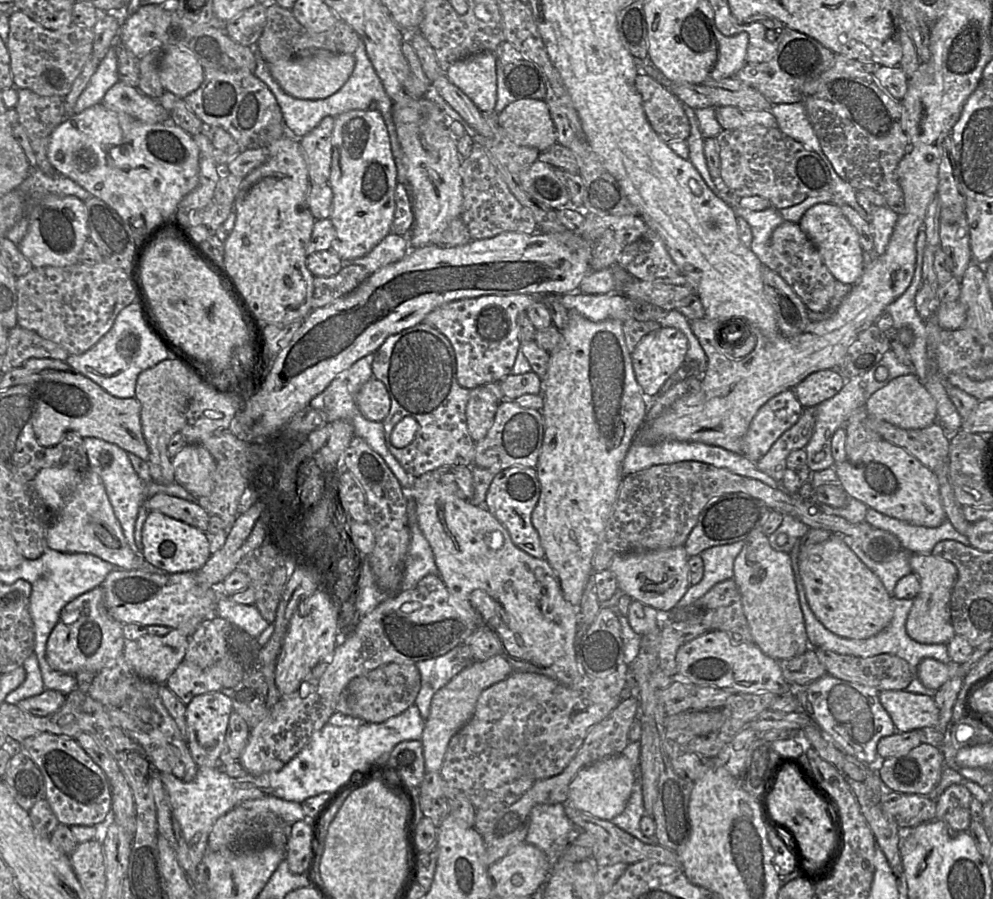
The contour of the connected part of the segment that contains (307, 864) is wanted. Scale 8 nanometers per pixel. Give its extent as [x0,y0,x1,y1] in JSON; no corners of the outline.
[286,820,314,879]

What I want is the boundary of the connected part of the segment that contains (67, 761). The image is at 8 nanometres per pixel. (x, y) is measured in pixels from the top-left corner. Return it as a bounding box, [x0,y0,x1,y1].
[17,732,112,826]

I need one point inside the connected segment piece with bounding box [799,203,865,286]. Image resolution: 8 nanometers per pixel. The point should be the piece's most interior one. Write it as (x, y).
(836, 240)

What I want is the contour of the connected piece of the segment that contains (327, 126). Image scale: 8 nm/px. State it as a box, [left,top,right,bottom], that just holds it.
[299,117,335,185]

